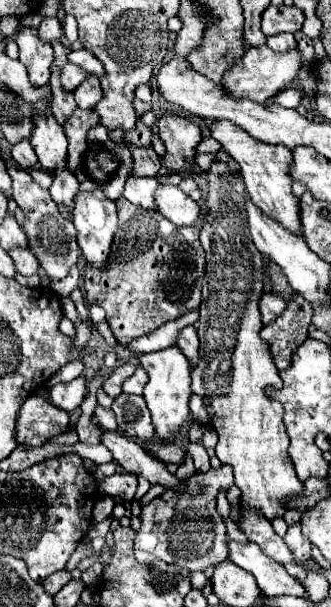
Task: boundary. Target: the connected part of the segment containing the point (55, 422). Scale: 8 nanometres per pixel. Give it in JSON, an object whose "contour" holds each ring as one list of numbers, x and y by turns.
{"contour":[[48,388,38,394,40,396,30,396,18,412,18,444,42,446,50,438,62,434,70,424,68,412,60,412,60,408,44,400,44,396,48,396]]}

